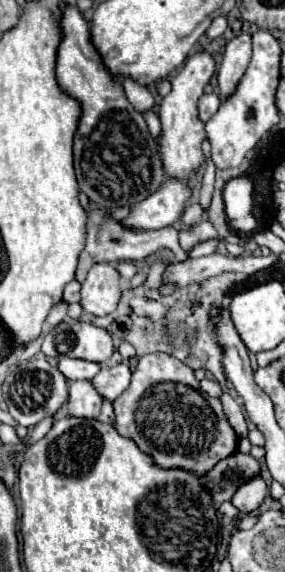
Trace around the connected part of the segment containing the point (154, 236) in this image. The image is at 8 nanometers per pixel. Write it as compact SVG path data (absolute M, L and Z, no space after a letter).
M88 211L88 239L86 239L86 247L80 253L78 259L78 269L76 269L76 281L82 283L88 269L94 263L116 263L116 261L142 261L148 255L156 253L160 247L168 247L174 251L176 261L186 261L188 255L184 253L184 249L178 243L178 231L172 227L164 227L158 231L130 231L124 229L118 221L114 221L112 217L106 219L104 211Z

